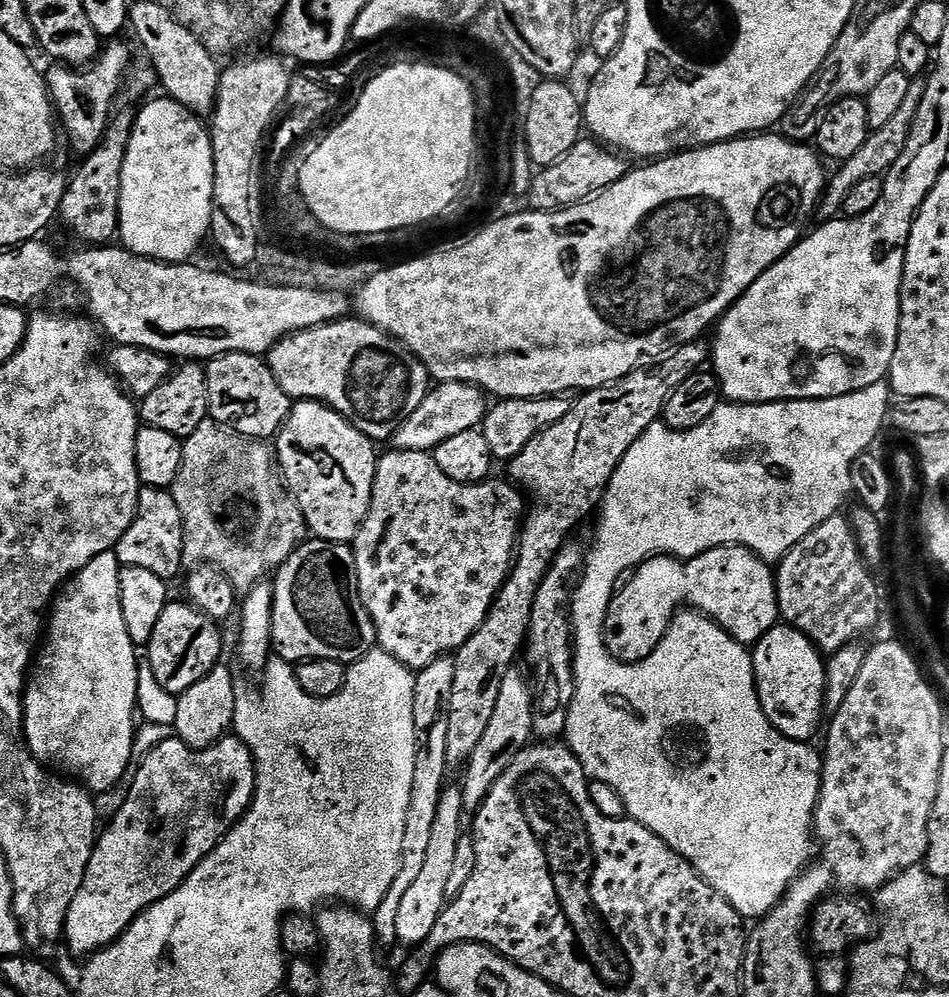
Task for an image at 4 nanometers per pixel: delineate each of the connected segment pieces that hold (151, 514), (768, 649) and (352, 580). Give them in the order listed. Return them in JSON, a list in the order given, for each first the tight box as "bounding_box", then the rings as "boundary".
[{"bounding_box":[114,487,186,582],"boundary":[[[141,487],[134,522],[130,522],[130,530],[122,534],[114,551],[123,567],[142,566],[142,570],[150,570],[150,574],[158,574],[158,578],[172,582],[180,567],[186,564],[186,557],[182,510],[178,510],[178,502],[174,502],[169,489]]]},{"bounding_box":[752,622,825,741],"boundary":[[[783,622],[777,623],[754,646],[752,669],[756,675],[756,689],[762,710],[786,738],[811,741],[811,736],[820,728],[820,719],[825,719],[825,663],[825,657],[815,642],[806,638],[806,634],[802,634],[797,628]]]},{"bounding_box":[272,538,377,666],"boundary":[[[309,538],[293,552],[275,573],[274,606],[272,607],[272,643],[281,660],[295,666],[301,660],[330,658],[345,666],[360,660],[377,647],[376,627],[366,610],[358,590],[356,553],[352,544],[339,544],[329,540]]]}]

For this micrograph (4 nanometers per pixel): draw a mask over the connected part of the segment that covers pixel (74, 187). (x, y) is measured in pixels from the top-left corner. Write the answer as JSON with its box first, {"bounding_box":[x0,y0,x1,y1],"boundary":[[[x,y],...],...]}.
{"bounding_box":[59,111,136,246],"boundary":[[[117,111],[108,121],[108,128],[100,145],[89,156],[79,161],[80,169],[71,173],[68,189],[60,203],[59,223],[64,223],[74,235],[88,246],[104,246],[117,239],[120,230],[120,191],[122,190],[122,162],[130,146],[132,127],[136,125],[136,112]]]}

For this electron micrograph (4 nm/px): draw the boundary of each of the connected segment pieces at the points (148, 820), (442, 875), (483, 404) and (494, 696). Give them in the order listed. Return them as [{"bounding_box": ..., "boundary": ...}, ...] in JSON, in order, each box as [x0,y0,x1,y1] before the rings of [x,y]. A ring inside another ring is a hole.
[{"bounding_box":[63,734,256,958],"boundary":[[[229,734],[224,739],[217,741],[216,744],[210,745],[209,748],[198,750],[188,748],[179,738],[171,738],[172,740],[164,740],[144,761],[140,764],[140,769],[131,777],[132,785],[128,788],[128,797],[124,800],[124,805],[116,812],[116,817],[108,824],[108,829],[99,833],[96,841],[96,847],[92,849],[92,857],[86,866],[86,874],[82,878],[82,886],[78,890],[78,894],[74,898],[74,902],[68,911],[68,917],[64,923],[63,939],[68,940],[68,948],[76,956],[87,958],[102,949],[114,944],[116,939],[125,932],[126,929],[150,906],[154,906],[154,902],[158,902],[162,898],[166,898],[174,890],[178,890],[178,886],[182,886],[182,882],[186,882],[188,875],[194,871],[199,864],[204,861],[216,849],[220,841],[223,840],[225,834],[230,831],[234,825],[248,812],[248,808],[252,804],[252,795],[256,793],[256,763],[239,736]]]},{"bounding_box":[398,787,466,946],"boundary":[[[445,787],[442,798],[438,802],[438,815],[434,818],[434,830],[430,833],[430,847],[426,850],[422,870],[414,886],[410,886],[410,891],[402,898],[402,906],[398,910],[398,941],[401,945],[419,946],[423,944],[430,930],[434,930],[434,922],[438,922],[440,913],[444,911],[444,905],[448,900],[446,886],[449,885],[454,854],[457,853],[458,840],[462,833],[460,823],[464,819],[466,819],[466,813],[460,788]]]},{"bounding_box":[391,380,490,452],"boundary":[[[445,380],[437,383],[428,393],[428,397],[398,426],[392,435],[391,443],[402,450],[418,450],[419,452],[432,452],[439,444],[446,442],[446,438],[455,438],[471,428],[479,429],[484,423],[484,416],[490,407],[489,397],[484,389],[475,384],[466,382],[450,382]]]},{"bounding_box":[446,343,709,769],"boundary":[[[707,343],[682,344],[655,366],[641,366],[613,384],[583,393],[579,397],[581,400],[573,403],[562,422],[554,422],[554,426],[542,430],[542,434],[534,437],[522,454],[515,456],[507,465],[511,483],[527,493],[530,507],[520,529],[512,573],[482,624],[454,653],[454,691],[450,693],[450,723],[446,734],[449,769],[463,769],[470,754],[474,754],[474,746],[478,746],[482,734],[486,734],[486,726],[490,726],[490,718],[502,690],[502,678],[506,678],[508,671],[517,663],[516,655],[519,652],[521,655],[525,647],[530,614],[534,610],[534,594],[538,594],[538,586],[542,578],[546,578],[552,559],[571,537],[568,535],[575,530],[576,523],[586,519],[591,512],[593,515],[594,505],[608,487],[626,450],[638,442],[650,425],[661,419],[664,403],[672,391],[686,382],[686,378],[701,371],[709,360]]]}]

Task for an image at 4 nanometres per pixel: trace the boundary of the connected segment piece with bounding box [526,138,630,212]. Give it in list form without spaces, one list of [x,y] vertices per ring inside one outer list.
[[[581,138],[565,156],[558,158],[558,162],[539,169],[533,175],[532,184],[526,193],[526,199],[532,203],[529,204],[531,211],[557,212],[559,208],[580,204],[596,193],[614,186],[614,182],[618,182],[630,171],[629,165],[624,165],[619,158],[621,159],[615,151],[609,150],[603,143],[592,138]]]

